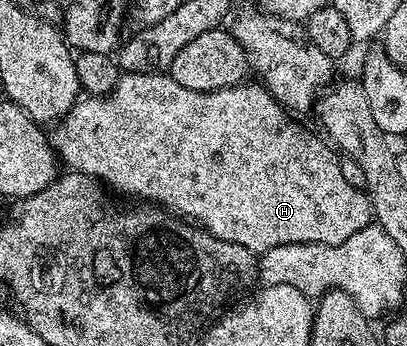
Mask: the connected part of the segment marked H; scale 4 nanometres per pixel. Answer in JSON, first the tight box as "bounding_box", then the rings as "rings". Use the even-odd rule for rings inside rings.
{"bounding_box":[48,72,371,254],"rings":[[[128,72],[119,75],[116,86],[106,96],[79,99],[70,109],[70,113],[49,129],[48,135],[59,161],[69,171],[78,172],[81,176],[92,176],[107,189],[115,188],[126,196],[139,196],[142,199],[139,201],[149,202],[179,218],[185,218],[189,223],[210,232],[216,238],[224,238],[224,242],[236,242],[236,246],[244,246],[255,254],[267,252],[272,250],[272,246],[281,244],[339,244],[352,238],[356,230],[365,228],[371,223],[370,197],[363,189],[348,186],[348,181],[344,179],[344,174],[338,165],[339,153],[321,135],[313,136],[308,129],[301,128],[293,119],[297,120],[283,108],[282,103],[265,86],[258,82],[255,84],[243,82],[230,88],[201,92],[185,89],[169,74]]]}

